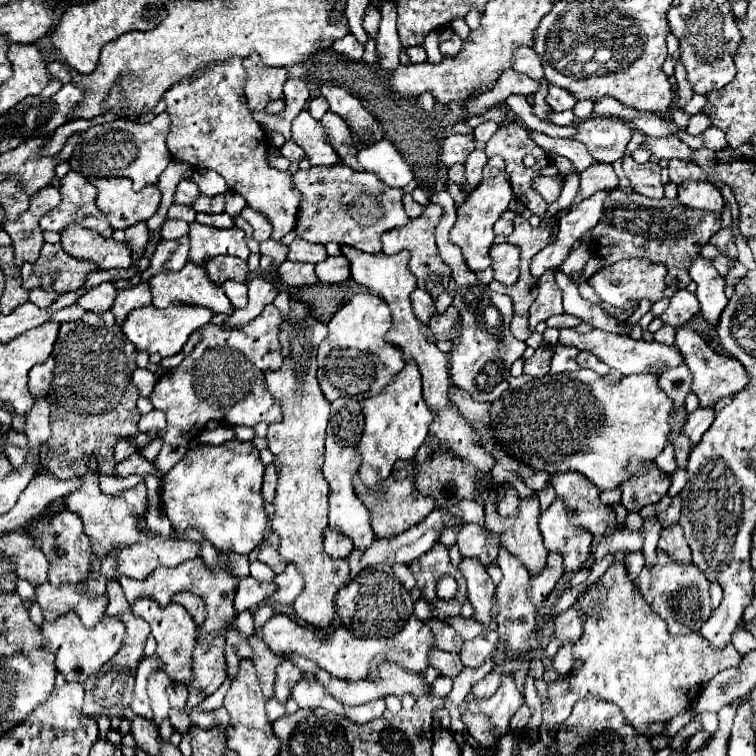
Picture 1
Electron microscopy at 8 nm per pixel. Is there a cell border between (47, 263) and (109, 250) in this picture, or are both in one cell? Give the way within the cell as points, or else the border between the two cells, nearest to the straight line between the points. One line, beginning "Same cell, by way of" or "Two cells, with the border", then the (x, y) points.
Two cells, with the border (60, 244), (69, 255), (80, 259), (82, 262), (94, 263), (94, 266), (97, 266), (97, 270)

